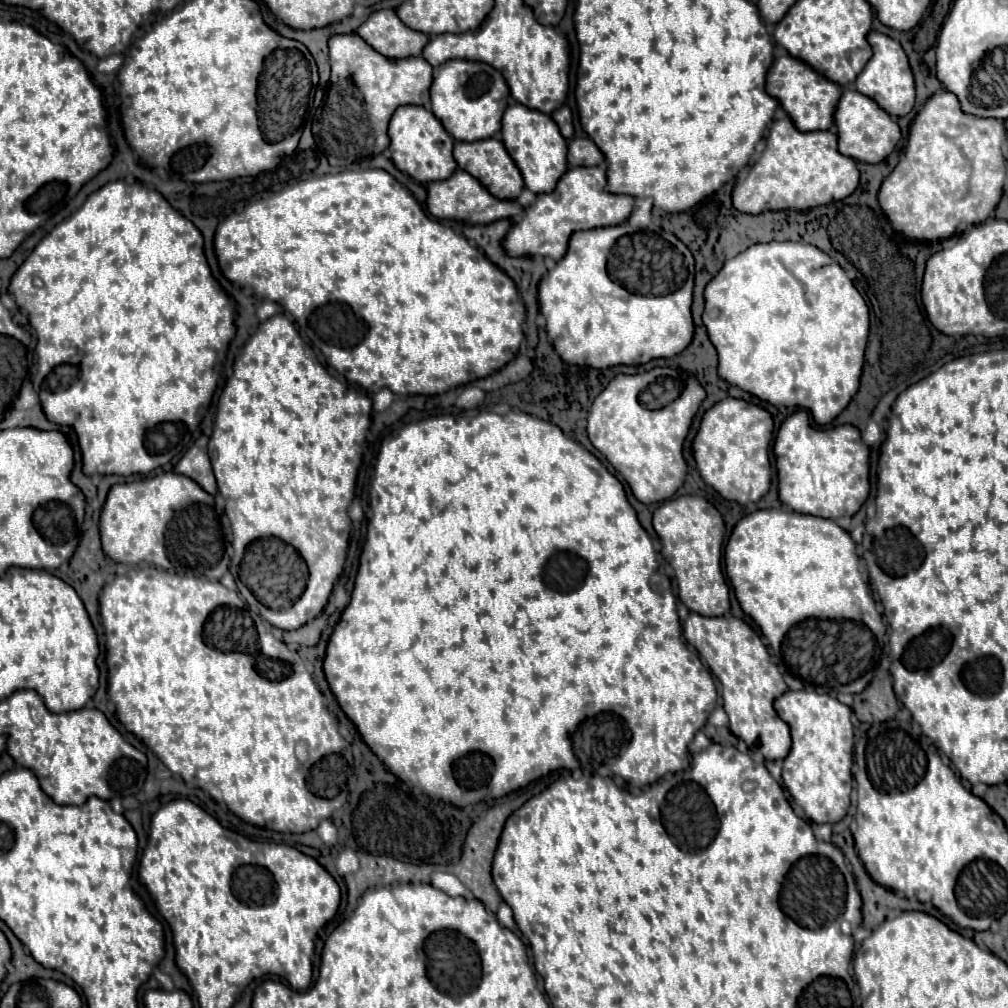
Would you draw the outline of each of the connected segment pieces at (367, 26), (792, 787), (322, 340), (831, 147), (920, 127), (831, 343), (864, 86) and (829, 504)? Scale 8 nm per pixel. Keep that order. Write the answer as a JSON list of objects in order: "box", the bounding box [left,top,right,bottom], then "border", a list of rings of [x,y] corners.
[{"box":[357,9,429,59],"border":[[[379,9],[357,29],[375,51],[391,59],[405,59],[421,55],[429,37],[421,31],[409,29],[395,13],[395,9]]]},{"box":[775,674,853,823],"border":[[[786,674],[784,680],[788,690],[775,699],[775,709],[791,727],[793,747],[783,763],[783,783],[813,823],[837,823],[847,815],[853,791],[851,707],[827,693],[808,691],[794,675]]]},{"box":[215,166,525,395],"border":[[[331,166],[331,171],[325,173],[323,177],[311,177],[291,185],[285,185],[287,189],[269,193],[263,199],[252,198],[241,211],[231,213],[225,221],[221,221],[221,227],[217,227],[217,235],[215,235],[215,255],[217,255],[219,267],[223,269],[223,275],[229,281],[237,285],[249,285],[255,289],[257,295],[263,295],[265,299],[281,303],[283,309],[287,309],[289,315],[293,315],[295,325],[299,333],[303,335],[303,339],[307,337],[313,349],[317,351],[321,349],[327,363],[335,367],[341,377],[361,385],[369,393],[377,393],[379,389],[389,387],[393,393],[437,395],[457,385],[467,385],[477,379],[483,379],[491,375],[493,371],[503,369],[509,361],[515,359],[521,347],[521,341],[525,339],[525,331],[523,331],[525,305],[519,297],[517,285],[503,269],[491,263],[485,253],[481,253],[479,257],[479,249],[473,247],[463,235],[455,233],[451,227],[445,227],[435,219],[429,219],[423,207],[411,195],[411,191],[405,189],[395,177],[391,177],[383,169],[349,171]]]},{"box":[733,117,859,213],"border":[[[789,117],[771,125],[767,147],[749,175],[733,189],[733,207],[743,213],[763,213],[765,209],[795,209],[825,205],[849,197],[859,187],[859,169],[853,157],[837,151],[833,131],[799,131]]]},{"box":[879,89,1007,241],"border":[[[941,89],[935,95],[931,95],[913,119],[905,151],[879,191],[879,203],[887,213],[893,229],[903,233],[907,239],[939,241],[965,231],[967,223],[985,221],[995,211],[1007,177],[1005,157],[1001,151],[1003,141],[1005,125],[1001,119],[965,113],[957,95],[953,95],[947,89]]]},{"box":[703,241,869,425],"border":[[[771,241],[771,243],[757,243],[739,253],[737,257],[725,261],[723,269],[713,277],[707,287],[705,287],[705,311],[703,311],[703,323],[709,331],[709,339],[715,345],[719,353],[719,375],[741,387],[743,391],[749,391],[751,395],[769,401],[773,405],[785,405],[785,407],[803,407],[811,411],[815,423],[825,425],[833,421],[853,399],[853,395],[859,389],[859,379],[863,371],[863,361],[865,361],[865,347],[867,347],[867,337],[869,337],[869,309],[861,293],[857,291],[855,283],[847,277],[845,269],[829,257],[825,251],[811,243],[801,243],[801,241]]]},{"box":[855,31,915,117],"border":[[[871,31],[867,37],[873,57],[867,61],[863,71],[855,79],[855,89],[859,93],[865,93],[867,97],[875,99],[881,109],[885,109],[893,117],[903,117],[907,115],[913,105],[915,105],[915,79],[913,79],[913,69],[909,65],[909,59],[901,47],[899,41],[891,39],[889,35]]]},{"box":[773,411,869,519],"border":[[[795,411],[783,421],[773,445],[773,453],[777,459],[779,499],[797,513],[821,515],[825,519],[839,519],[843,515],[851,517],[869,497],[869,447],[863,443],[859,429],[853,425],[819,429],[811,425],[807,411]]]}]

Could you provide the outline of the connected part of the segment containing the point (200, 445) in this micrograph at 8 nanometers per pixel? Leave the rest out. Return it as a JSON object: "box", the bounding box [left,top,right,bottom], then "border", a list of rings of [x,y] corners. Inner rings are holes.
{"box":[175,435,217,495],"border":[[[201,435],[191,445],[191,449],[181,457],[175,471],[195,479],[207,493],[215,495],[217,493],[217,483],[215,483],[211,463],[209,463],[209,457],[207,457],[207,441],[209,441],[207,435]]]}

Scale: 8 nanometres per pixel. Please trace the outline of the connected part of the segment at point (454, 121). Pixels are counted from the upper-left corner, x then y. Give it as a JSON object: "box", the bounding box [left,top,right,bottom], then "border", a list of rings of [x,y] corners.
{"box":[431,59,509,141],"border":[[[451,59],[445,61],[433,79],[431,87],[431,105],[437,119],[443,127],[459,141],[479,141],[495,137],[501,131],[501,117],[509,105],[509,87],[505,77],[495,67],[469,61],[469,59]]]}

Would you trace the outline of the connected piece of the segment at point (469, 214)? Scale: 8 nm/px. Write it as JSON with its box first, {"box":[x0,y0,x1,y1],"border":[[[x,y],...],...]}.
{"box":[427,169,523,223],"border":[[[461,169],[455,171],[445,181],[429,183],[427,207],[439,219],[461,219],[461,221],[467,221],[467,223],[485,223],[487,211],[489,211],[489,219],[509,219],[509,217],[519,215],[519,211],[523,211],[523,207],[519,205],[519,201],[493,197],[487,191],[487,187],[483,187],[473,175],[469,175],[467,171],[461,171]]]}

